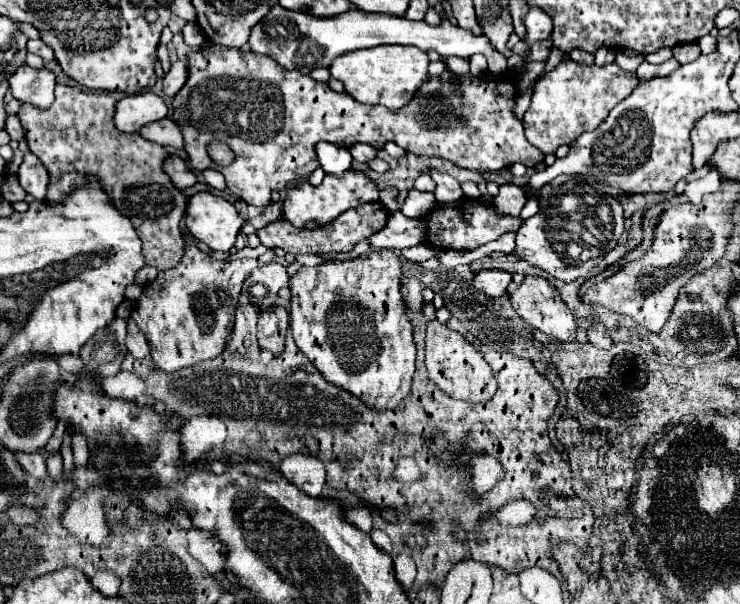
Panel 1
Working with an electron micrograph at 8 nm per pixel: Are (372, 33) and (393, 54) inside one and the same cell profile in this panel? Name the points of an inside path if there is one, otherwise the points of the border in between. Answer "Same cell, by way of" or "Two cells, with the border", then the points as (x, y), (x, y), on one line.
Two cells, with the border (328, 68), (334, 59), (340, 58), (340, 55), (348, 54), (348, 51), (364, 50), (385, 44), (414, 46), (426, 52)

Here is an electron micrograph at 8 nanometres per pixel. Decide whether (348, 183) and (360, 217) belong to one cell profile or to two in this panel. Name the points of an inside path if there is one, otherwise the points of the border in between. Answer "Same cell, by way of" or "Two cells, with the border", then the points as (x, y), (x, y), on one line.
Two cells, with the border (321, 226), (331, 223), (338, 215), (348, 211), (348, 209), (355, 209), (364, 203), (379, 202)

